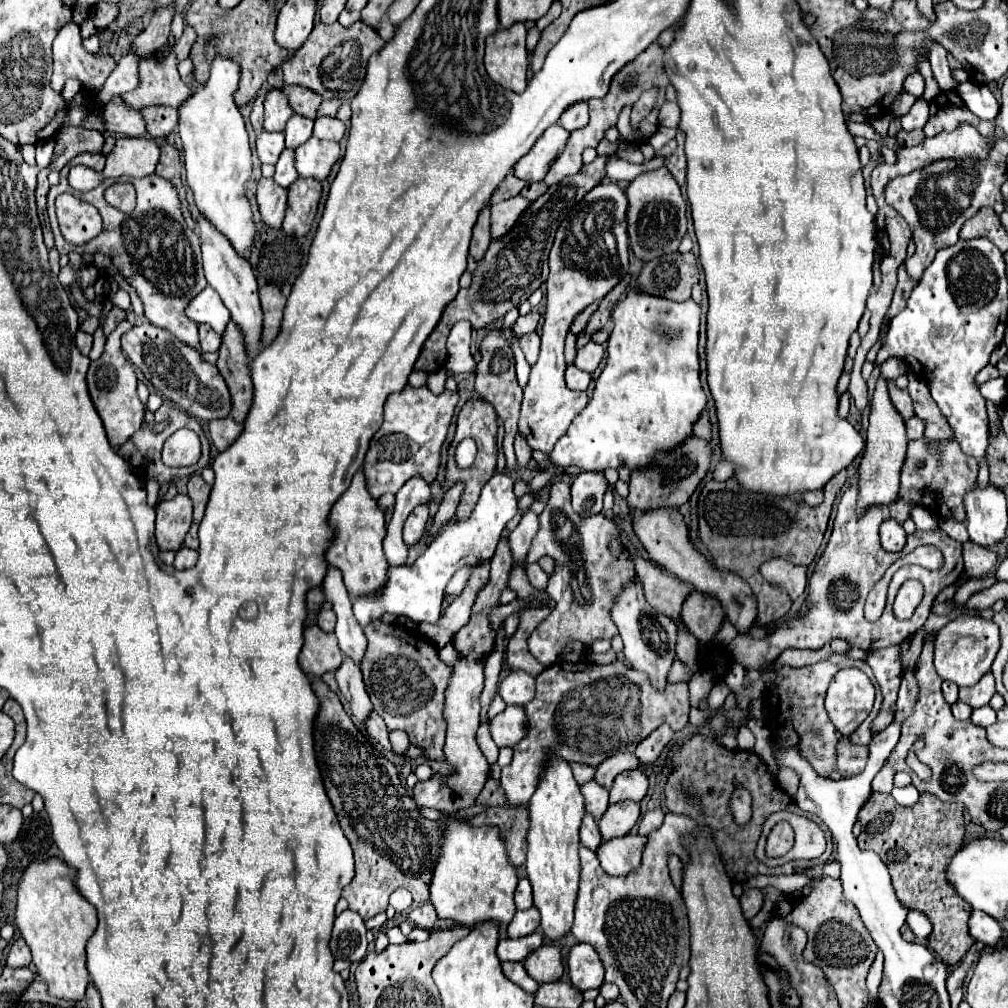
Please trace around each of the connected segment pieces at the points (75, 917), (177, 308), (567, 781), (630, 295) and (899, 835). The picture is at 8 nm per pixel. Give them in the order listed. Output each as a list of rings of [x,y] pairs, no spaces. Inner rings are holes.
[[[46,857],[46,859],[32,861],[24,869],[20,883],[18,883],[14,923],[20,929],[22,939],[32,951],[32,957],[34,957],[32,961],[38,969],[38,975],[48,983],[48,991],[54,997],[62,997],[62,999],[82,999],[86,985],[90,983],[84,949],[86,949],[86,941],[92,937],[96,929],[96,909],[86,899],[82,899],[82,893],[76,887],[76,869],[68,867],[58,857]]]
[[[80,153],[60,169],[60,183],[50,187],[48,215],[50,215],[50,225],[52,225],[52,231],[54,231],[54,239],[56,239],[56,249],[60,251],[60,255],[68,255],[70,251],[76,251],[80,255],[104,253],[106,257],[110,257],[116,271],[136,289],[138,297],[142,299],[148,321],[152,325],[160,327],[160,329],[170,331],[178,341],[182,341],[182,343],[190,345],[192,349],[200,351],[198,323],[186,317],[186,307],[190,305],[190,299],[194,299],[206,287],[206,279],[204,279],[204,271],[202,271],[200,237],[186,227],[176,187],[168,179],[158,177],[156,173],[146,175],[142,179],[124,177],[122,181],[128,181],[136,187],[138,201],[136,201],[136,207],[134,207],[132,213],[122,213],[120,209],[108,205],[106,199],[104,199],[104,189],[110,187],[112,183],[118,183],[118,179],[104,179],[100,183],[100,187],[96,187],[92,191],[86,191],[86,193],[76,191],[68,185],[66,177],[68,177],[68,171],[70,171],[72,165],[82,163],[82,165],[88,165],[88,167],[94,167],[94,169],[102,171],[104,161],[106,161],[106,157],[102,153]],[[60,193],[72,193],[78,199],[86,199],[88,203],[98,207],[98,211],[104,219],[104,231],[96,239],[92,239],[90,243],[86,243],[82,247],[66,243],[66,239],[62,237],[62,233],[58,229],[56,215],[52,213],[54,211],[54,199]]]
[[[558,757],[550,759],[548,771],[542,773],[530,803],[530,831],[526,871],[534,889],[534,907],[540,911],[540,931],[550,941],[564,937],[574,923],[574,907],[580,883],[580,837],[578,829],[584,817],[584,797],[574,781],[570,765]]]
[[[630,289],[616,303],[612,321],[608,361],[596,381],[594,395],[550,453],[550,459],[560,467],[576,465],[584,471],[620,465],[648,467],[654,451],[676,447],[686,435],[692,435],[692,425],[706,407],[698,379],[700,307],[692,299],[674,303]]]
[[[872,793],[870,801],[860,809],[858,815],[862,821],[858,847],[884,855],[898,901],[906,909],[918,909],[930,919],[932,933],[928,937],[928,947],[946,965],[960,963],[966,951],[974,945],[974,939],[968,933],[970,905],[954,895],[952,887],[946,885],[946,877],[942,875],[946,859],[950,859],[950,853],[954,853],[964,839],[962,813],[962,803],[942,803],[932,793],[922,793],[914,807],[900,807],[890,793]]]

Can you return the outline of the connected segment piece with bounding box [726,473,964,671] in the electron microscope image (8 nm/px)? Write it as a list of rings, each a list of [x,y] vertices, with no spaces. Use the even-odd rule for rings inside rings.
[[[854,473],[850,487],[844,491],[840,503],[838,503],[838,515],[834,521],[834,531],[832,537],[820,555],[820,559],[814,565],[812,577],[810,577],[810,591],[806,595],[808,609],[802,617],[794,615],[782,623],[776,625],[774,633],[752,641],[750,637],[738,635],[726,649],[734,657],[734,661],[742,663],[748,669],[762,671],[770,667],[770,663],[786,649],[822,649],[828,641],[832,639],[844,639],[850,647],[858,647],[862,651],[874,651],[880,647],[896,645],[902,643],[908,635],[902,635],[902,621],[896,623],[868,623],[864,619],[862,605],[872,591],[872,587],[880,581],[880,577],[886,573],[886,569],[900,559],[904,553],[914,551],[918,545],[936,545],[942,555],[944,555],[944,565],[942,573],[944,575],[960,575],[962,573],[962,545],[942,533],[940,529],[936,531],[926,531],[926,533],[912,533],[908,535],[908,543],[902,551],[890,553],[884,551],[880,545],[878,537],[878,527],[882,523],[882,507],[874,505],[864,509],[862,513],[856,511],[856,499],[858,499],[858,473]]]

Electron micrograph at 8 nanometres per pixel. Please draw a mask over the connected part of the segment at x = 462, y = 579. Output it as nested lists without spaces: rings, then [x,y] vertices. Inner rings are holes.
[[[466,565],[462,567],[458,573],[454,573],[454,577],[450,579],[450,583],[446,585],[446,595],[448,597],[456,597],[464,591],[464,587],[468,585],[468,579],[470,579],[470,573],[472,573],[472,567]]]

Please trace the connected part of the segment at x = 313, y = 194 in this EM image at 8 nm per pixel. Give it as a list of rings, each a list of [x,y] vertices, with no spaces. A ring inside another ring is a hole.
[[[298,177],[288,187],[288,211],[282,223],[282,229],[290,237],[304,237],[318,211],[322,195],[322,181],[312,177]]]

